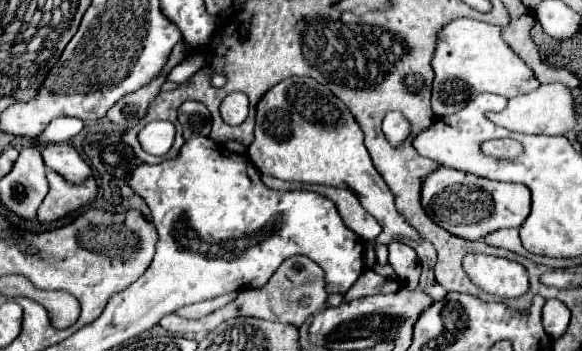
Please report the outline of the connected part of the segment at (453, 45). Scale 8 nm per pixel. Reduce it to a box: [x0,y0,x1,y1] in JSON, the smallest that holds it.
[432,19,540,117]

